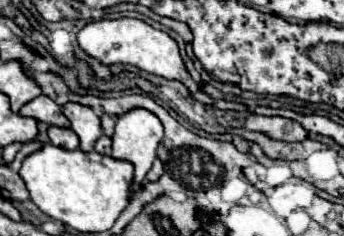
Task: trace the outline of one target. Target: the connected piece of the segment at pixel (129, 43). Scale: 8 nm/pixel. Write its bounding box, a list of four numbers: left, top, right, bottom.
[78,17,248,111]

